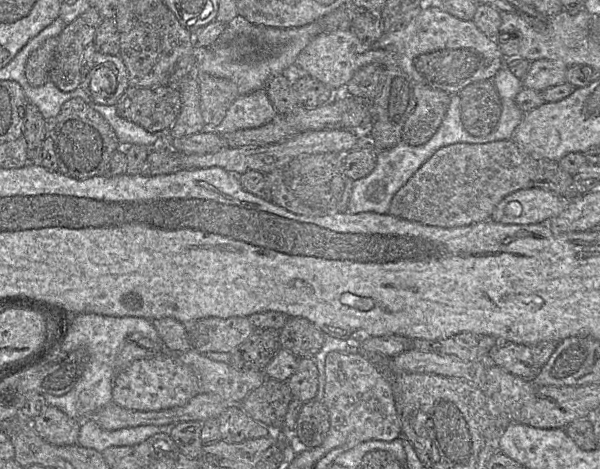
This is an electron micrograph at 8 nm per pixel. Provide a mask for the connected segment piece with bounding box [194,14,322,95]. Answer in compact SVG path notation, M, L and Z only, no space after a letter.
M237 14L230 22L228 22L226 24L224 31L219 36L219 38L216 40L215 43L213 43L212 45L210 45L208 47L205 47L205 49L200 49L200 48L196 49L196 45L194 46L194 74L195 74L196 78L197 78L197 72L204 72L209 75L215 76L215 77L228 79L237 85L238 95L246 95L246 94L252 93L252 92L259 90L259 89L265 89L267 82L272 77L277 76L279 74L290 75L290 81L291 81L291 78L294 75L302 73L294 65L297 56L315 36L317 36L318 34L320 34L322 32L322 25L319 25L318 20L319 19L317 19L313 22L310 22L308 24L305 24L303 26L275 27L275 26L267 26L267 25L252 23L252 22L248 21L247 19L245 19L244 17L242 17L241 15Z

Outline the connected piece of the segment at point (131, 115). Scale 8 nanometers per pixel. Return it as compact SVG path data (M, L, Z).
M174 85L125 89L114 105L117 114L148 132L168 131L181 108L179 90Z

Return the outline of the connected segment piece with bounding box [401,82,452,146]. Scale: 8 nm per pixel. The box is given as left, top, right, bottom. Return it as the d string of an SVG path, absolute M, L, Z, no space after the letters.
M414 83L416 105L402 128L402 141L418 146L426 143L438 130L450 104L450 94Z

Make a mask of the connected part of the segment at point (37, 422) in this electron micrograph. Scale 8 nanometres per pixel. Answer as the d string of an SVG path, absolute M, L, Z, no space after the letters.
M47 406L39 416L31 421L36 433L46 442L56 446L75 445L80 422L53 406Z

